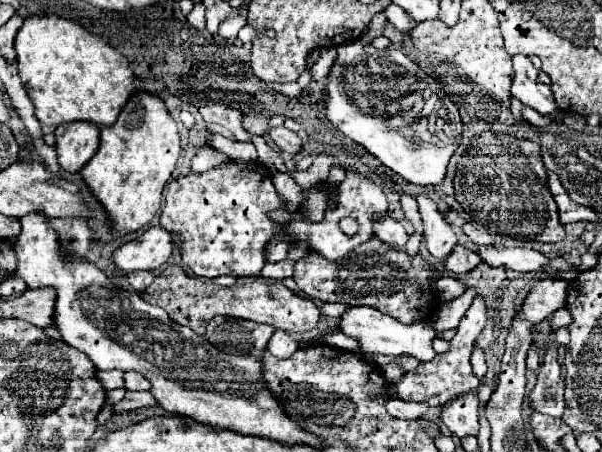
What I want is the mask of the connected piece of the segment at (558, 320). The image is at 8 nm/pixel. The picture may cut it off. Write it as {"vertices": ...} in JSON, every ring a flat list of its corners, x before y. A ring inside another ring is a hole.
{"vertices":[[559,308,559,310,551,316,549,324,551,324,551,332,553,332,553,334,555,334,557,328,561,328,561,326,569,326,569,324,571,324,571,314,569,314,569,310,567,310,567,308]]}

